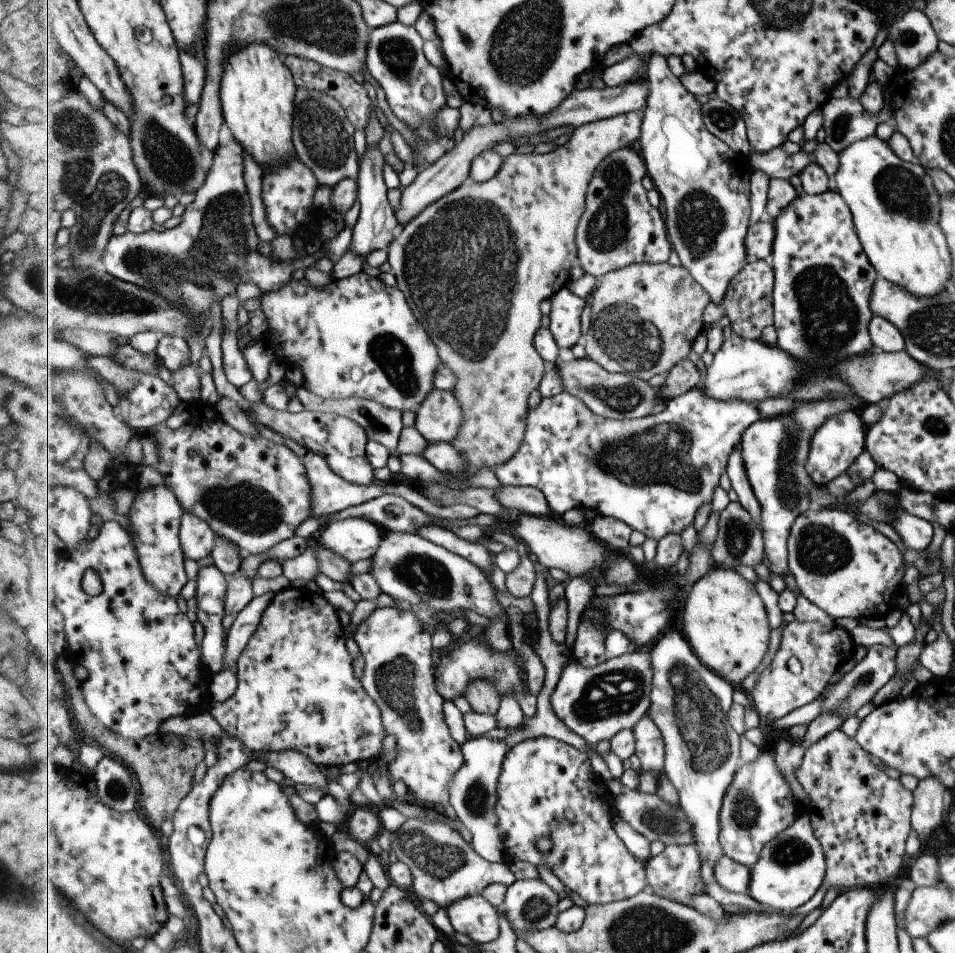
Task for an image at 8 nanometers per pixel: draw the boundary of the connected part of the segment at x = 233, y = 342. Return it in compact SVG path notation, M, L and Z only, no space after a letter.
M237 295L227 296L221 302L222 315L222 362L227 380L236 388L253 380L253 372L239 349L239 324L237 310L242 306L242 300Z

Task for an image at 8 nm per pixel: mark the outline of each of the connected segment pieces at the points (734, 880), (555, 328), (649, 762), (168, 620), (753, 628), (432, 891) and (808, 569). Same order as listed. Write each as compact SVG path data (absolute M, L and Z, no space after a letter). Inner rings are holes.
M723 854L723 858L714 865L713 872L716 882L725 890L741 892L741 894L749 893L751 869L735 862L731 856Z
M567 287L553 295L550 302L549 327L559 348L571 348L581 343L583 335L581 322L589 302Z
M647 714L633 729L640 771L659 774L665 768L665 740L657 723Z
M108 521L104 523L98 531L94 532L93 542L83 541L83 544L79 544L77 548L64 548L62 546L55 545L48 540L42 539L42 551L53 551L56 555L57 570L54 575L54 579L51 580L50 592L57 600L57 608L61 610L63 616L65 616L65 628L66 636L68 638L69 654L81 665L85 666L89 672L89 678L83 683L83 696L87 700L91 712L95 714L96 718L102 724L105 724L109 730L113 730L115 734L123 736L127 740L143 740L147 736L153 736L160 732L161 724L169 718L176 716L195 716L201 713L210 712L212 705L215 703L212 697L211 689L211 673L204 667L202 662L202 648L197 644L197 636L195 636L195 626L193 621L189 620L185 613L181 612L179 604L177 604L177 597L167 596L163 592L159 592L147 578L145 573L141 572L141 564L139 564L139 556L137 556L137 549L133 544L133 537L129 534L129 531L121 526L119 522ZM87 569L93 570L99 575L102 592L97 596L89 596L83 588L81 588L81 580L83 580L83 574Z
M716 568L698 580L685 599L687 602L679 607L683 612L684 636L706 667L717 672L727 682L739 687L747 676L761 666L771 650L773 630L769 626L767 610L755 584L743 578L739 572L735 572L735 569Z
M407 819L399 829L390 833L390 840L397 859L412 870L414 884L410 893L419 902L430 900L446 909L457 900L482 894L492 884L510 887L516 882L507 862L489 862L473 848L472 843L467 843L455 828L447 824Z
M832 509L808 510L803 512L793 524L792 535L788 540L789 562L792 575L796 579L798 590L805 598L823 610L831 618L863 619L884 616L889 608L903 611L897 604L897 598L905 590L901 552L886 536L883 536L871 526L857 522L850 512Z

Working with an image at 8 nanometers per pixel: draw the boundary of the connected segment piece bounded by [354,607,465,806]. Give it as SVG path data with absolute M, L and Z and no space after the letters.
M385 607L363 620L354 640L365 658L361 682L381 708L387 734L397 739L397 754L387 766L390 783L401 780L421 802L450 805L453 776L461 770L465 758L446 721L445 697L437 690L431 632L423 628L412 610Z

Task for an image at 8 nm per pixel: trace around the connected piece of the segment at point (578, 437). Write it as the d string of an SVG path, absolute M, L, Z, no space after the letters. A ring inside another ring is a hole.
M694 356L694 363L697 368L701 370L701 382L697 384L697 387L684 395L679 395L677 398L671 399L667 402L665 410L657 413L653 416L648 416L641 419L608 419L599 416L596 412L593 412L585 402L579 400L578 396L571 396L567 392L559 393L557 396L551 398L544 398L537 405L534 410L529 410L529 416L527 419L527 432L525 432L525 442L521 444L519 452L513 456L513 460L505 462L505 464L499 464L493 471L496 478L500 481L501 485L529 485L539 488L543 494L547 497L551 512L555 514L557 519L561 519L568 510L573 508L592 510L599 515L605 515L607 517L615 517L623 522L632 526L635 530L642 532L646 538L652 538L659 542L663 540L665 536L669 534L680 534L690 524L693 524L695 520L695 514L697 510L701 508L701 505L709 503L713 500L713 492L715 487L719 487L719 478L723 472L727 473L729 468L729 458L731 454L735 452L735 448L742 443L743 435L752 424L755 424L761 419L761 412L757 408L757 403L745 402L745 400L729 400L729 402L723 402L723 400L715 400L715 398L709 398L705 394L705 388L703 387L703 379L707 372L707 366L701 360L701 356Z

